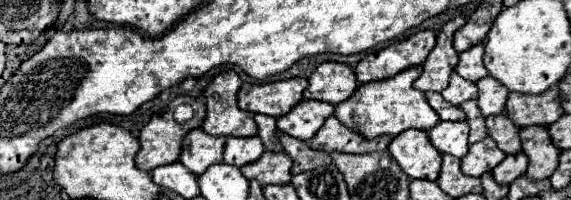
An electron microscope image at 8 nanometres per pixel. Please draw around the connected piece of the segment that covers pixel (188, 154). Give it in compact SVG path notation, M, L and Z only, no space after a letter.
M192 129L184 137L180 163L184 163L186 169L192 171L194 175L200 175L210 165L222 161L224 143L226 143L224 137L212 137L208 133L204 133L202 129Z

